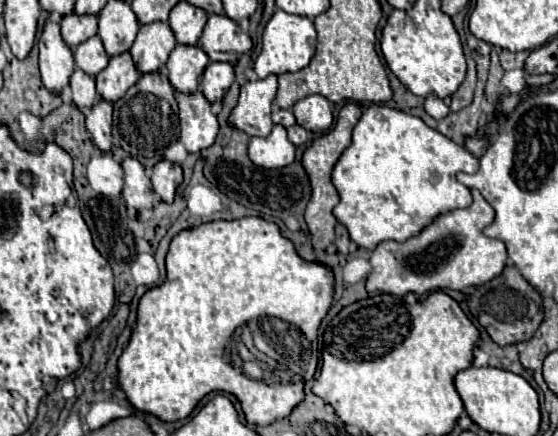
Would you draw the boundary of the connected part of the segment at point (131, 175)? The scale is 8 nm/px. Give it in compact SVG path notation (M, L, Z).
M124 158L122 168L124 168L122 196L126 200L126 206L134 208L134 210L152 208L152 202L154 202L156 194L152 190L150 178L146 176L144 166L136 158Z

